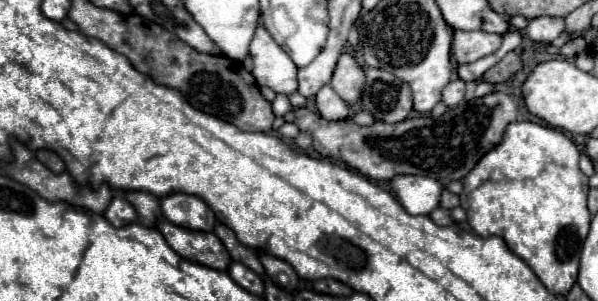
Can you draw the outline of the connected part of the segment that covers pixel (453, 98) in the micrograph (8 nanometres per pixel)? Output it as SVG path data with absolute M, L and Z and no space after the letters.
M456 79L456 81L450 81L444 91L442 91L442 101L448 105L448 107L456 107L462 103L464 99L464 87L466 83L462 79Z

